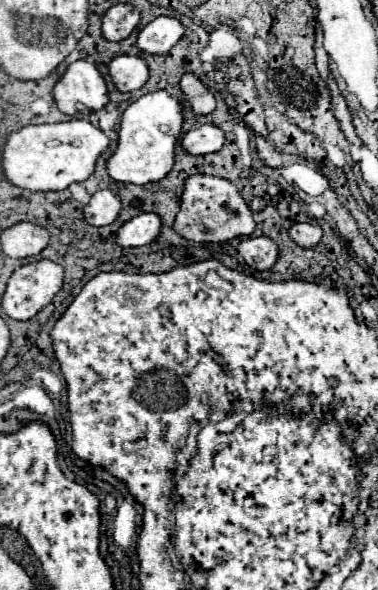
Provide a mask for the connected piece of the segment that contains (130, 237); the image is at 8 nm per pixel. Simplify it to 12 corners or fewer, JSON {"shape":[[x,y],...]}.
{"shape":[[140,213],[116,231],[120,247],[152,243],[160,233],[156,213]]}

